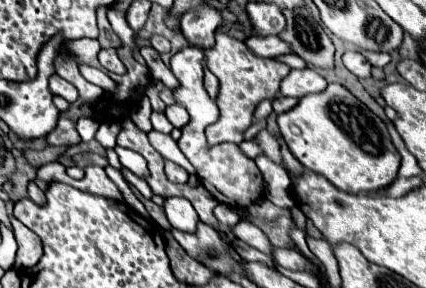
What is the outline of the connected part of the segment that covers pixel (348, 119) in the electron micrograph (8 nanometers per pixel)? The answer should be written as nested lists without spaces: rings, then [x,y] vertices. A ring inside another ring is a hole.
[[[328,84],[324,92],[300,98],[300,102],[292,110],[278,116],[278,126],[280,126],[280,132],[282,132],[290,152],[308,170],[322,174],[336,188],[340,188],[344,192],[352,192],[352,194],[374,192],[374,190],[386,188],[398,174],[400,156],[396,156],[398,150],[394,148],[394,144],[390,140],[386,124],[342,84]]]

